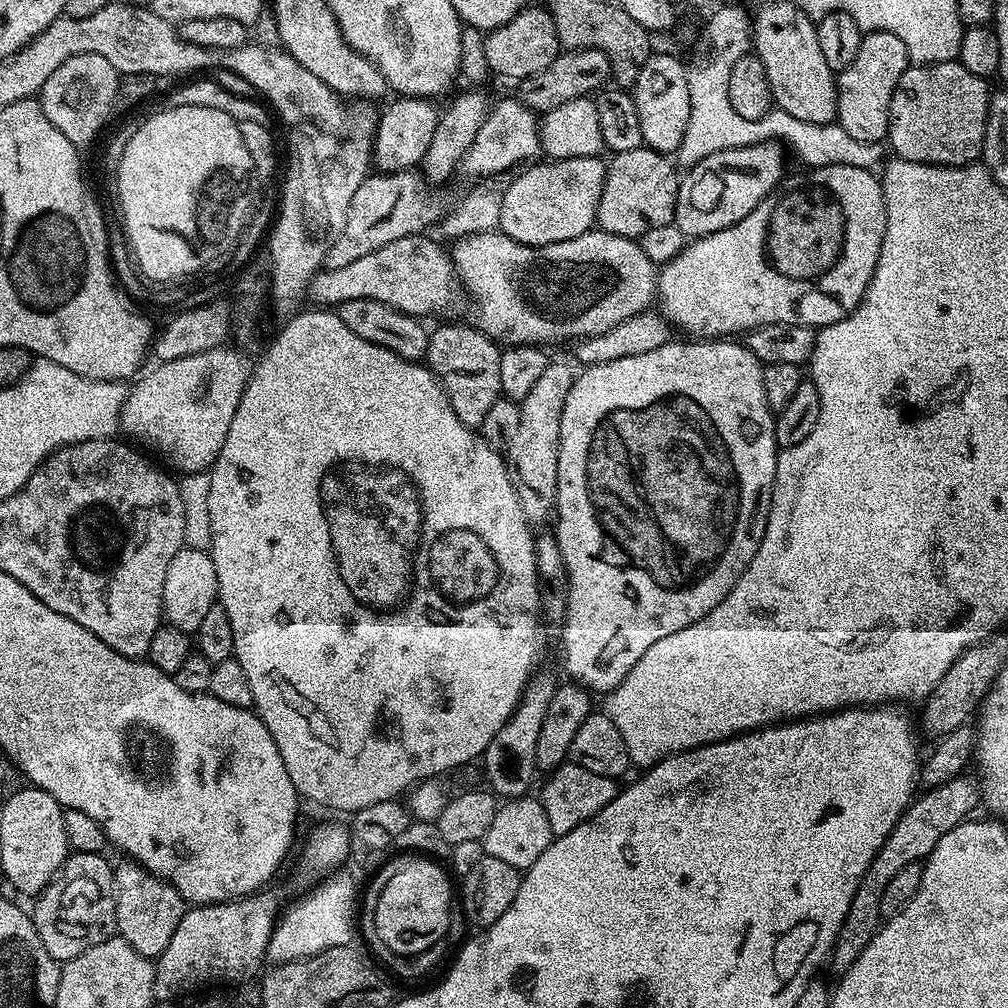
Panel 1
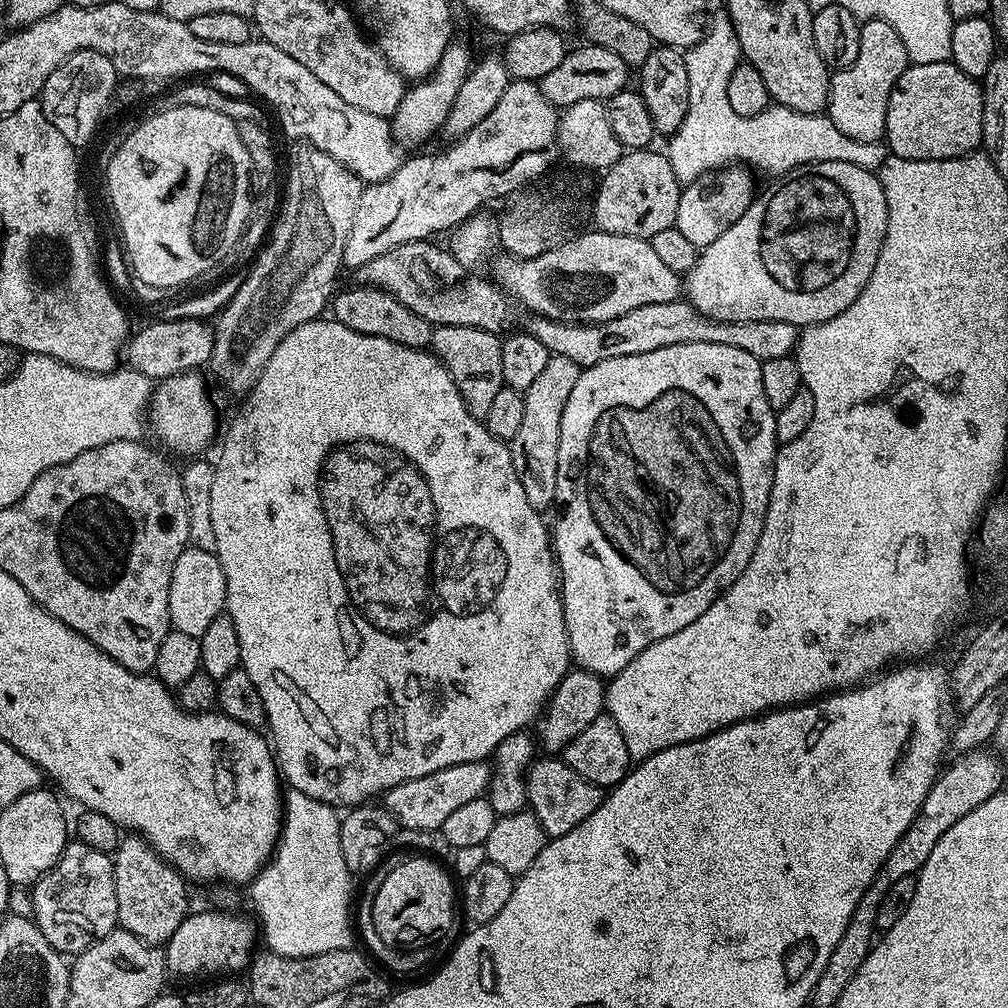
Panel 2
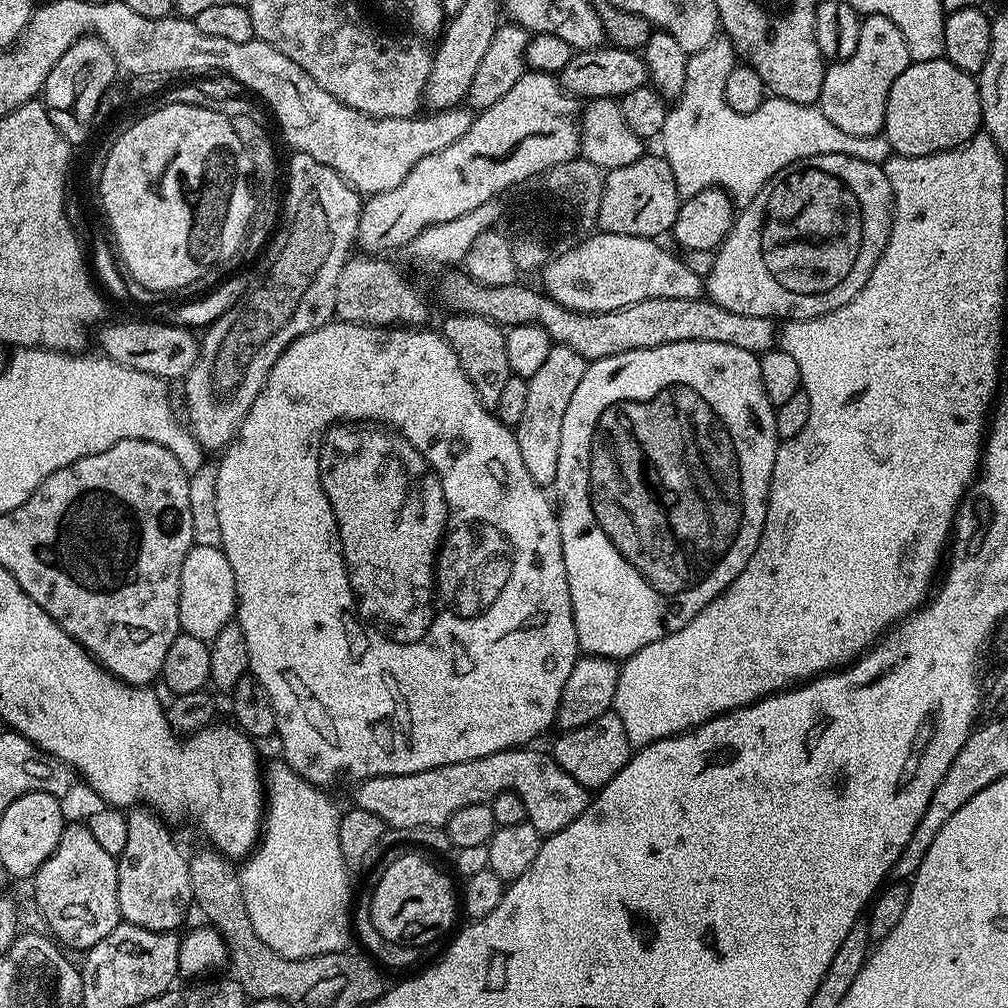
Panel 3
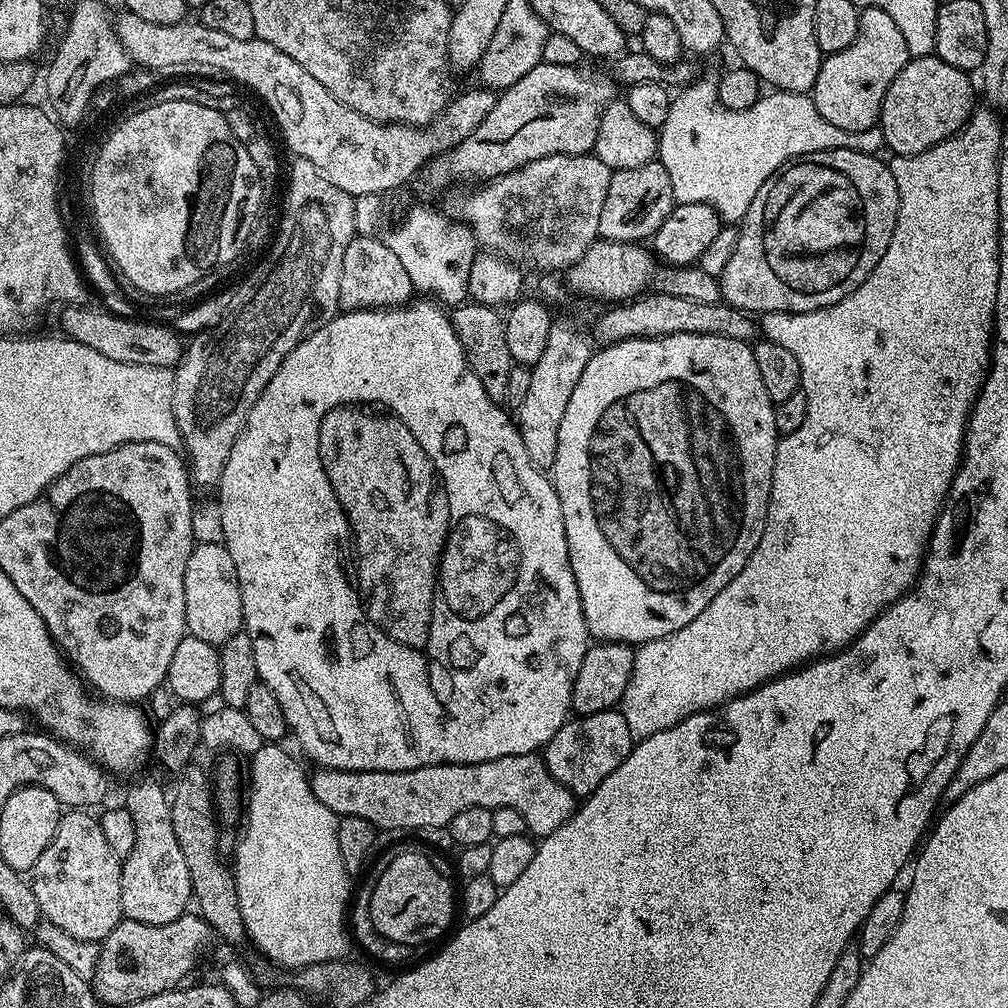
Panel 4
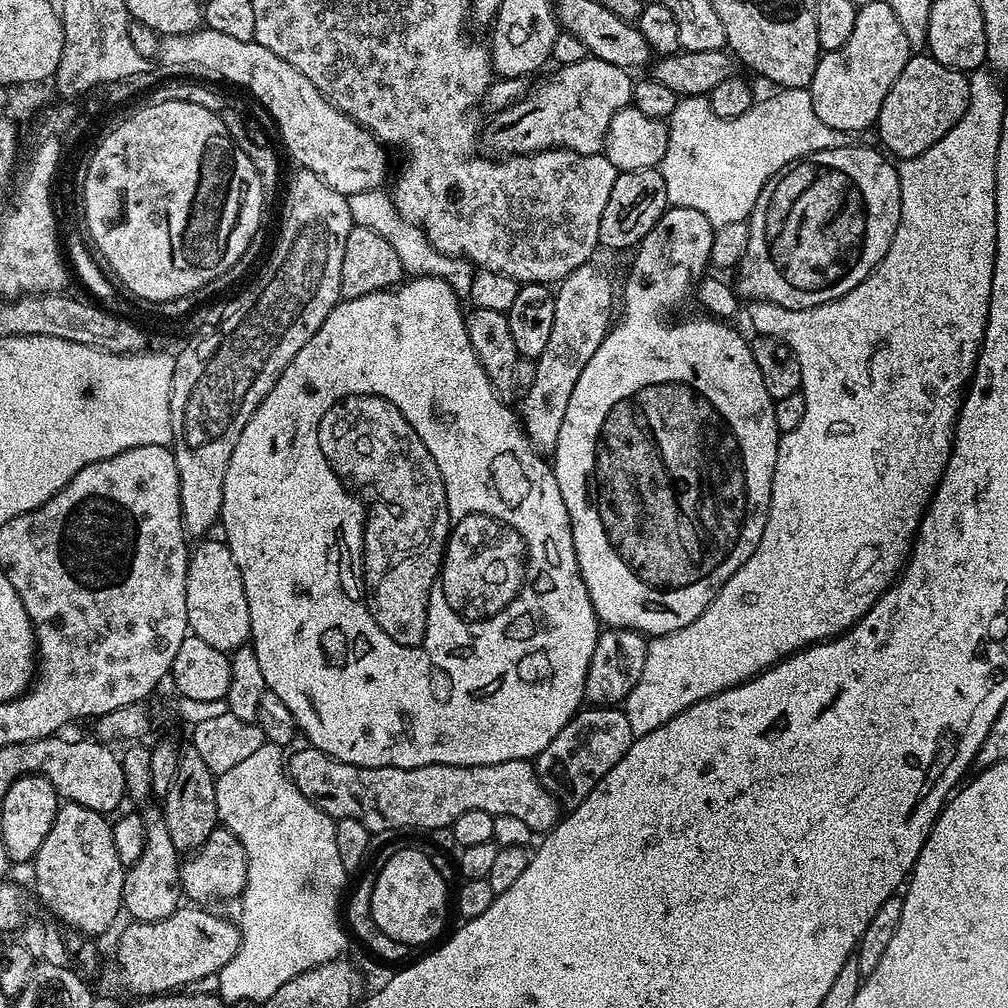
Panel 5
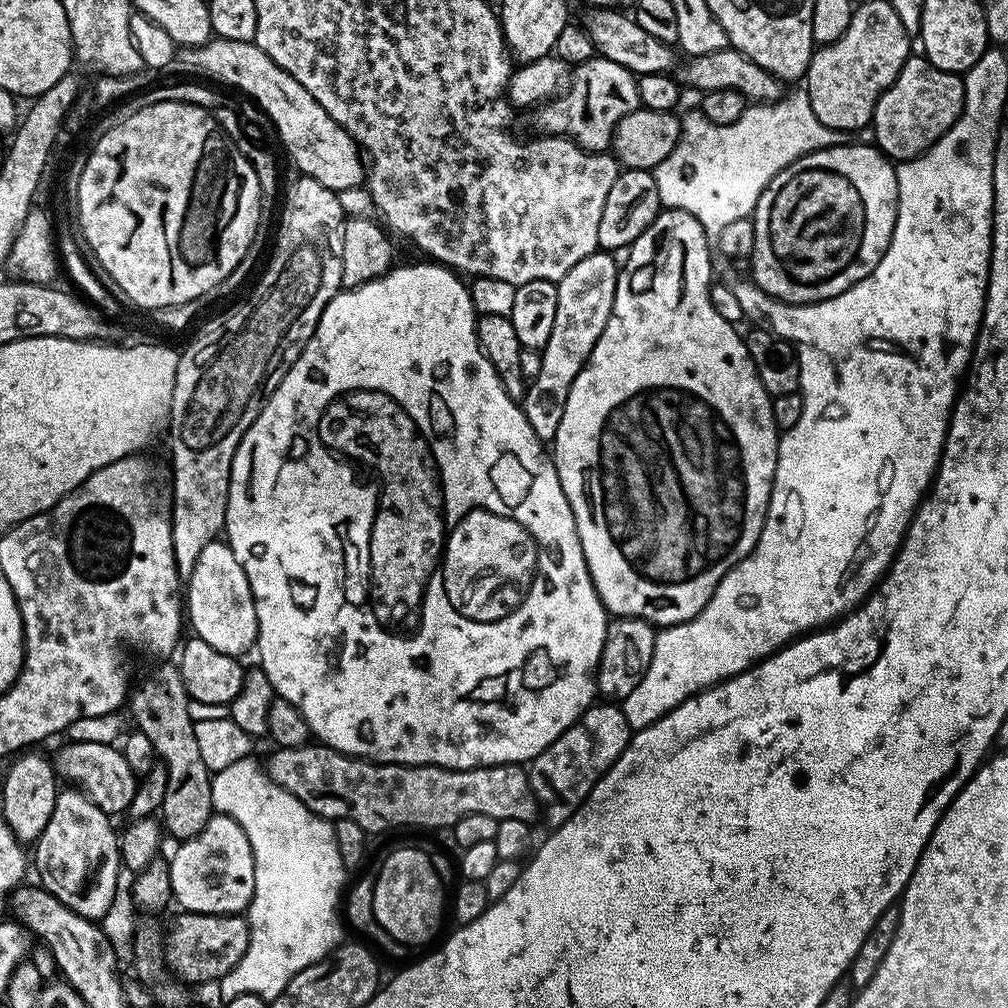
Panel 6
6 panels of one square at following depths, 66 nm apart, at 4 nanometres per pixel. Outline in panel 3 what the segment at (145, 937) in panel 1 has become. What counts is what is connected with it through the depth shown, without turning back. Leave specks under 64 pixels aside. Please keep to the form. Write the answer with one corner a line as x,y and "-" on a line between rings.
136,806
127,813
128,821
126,822
126,846
122,849
122,854
116,857
116,869
118,870
118,906
120,907
120,919
125,924
142,926
151,932
176,932
179,924
188,916
188,908
193,907
192,887
190,886
190,870
188,869
189,857
180,853
180,848
176,845
176,840
172,837
172,832
167,823
157,813
153,812
147,806

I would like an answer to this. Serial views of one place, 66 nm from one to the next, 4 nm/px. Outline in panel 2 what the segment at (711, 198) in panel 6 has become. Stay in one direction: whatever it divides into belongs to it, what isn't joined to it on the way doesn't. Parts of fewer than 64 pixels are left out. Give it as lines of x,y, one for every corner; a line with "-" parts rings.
727,14
713,15
703,40
684,52
690,78
688,109
686,118
682,118
682,126
678,126
666,147
668,161
670,166
674,166
674,174
681,185
737,162
753,169
761,168
764,172
783,174
792,168
801,168
803,164
817,164
830,158
830,121
827,115
802,114
798,110
779,106
770,106
753,116
734,114
730,98
726,98
726,82
730,82
730,74
741,60
740,44
736,41
736,31

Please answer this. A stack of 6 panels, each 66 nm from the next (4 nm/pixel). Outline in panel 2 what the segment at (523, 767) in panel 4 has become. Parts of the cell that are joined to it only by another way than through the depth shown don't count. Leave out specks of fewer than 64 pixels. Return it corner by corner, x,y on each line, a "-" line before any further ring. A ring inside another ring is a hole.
560,758
533,759
528,770
528,808
536,815
545,837
561,836
598,810
602,789
582,778
-
485,761
462,762
458,766
426,774
426,778
414,778
410,782
394,786
389,792
383,793
382,804
392,813
401,829
413,828
416,832
435,833
442,826
442,822
446,822
446,817
453,810
458,810
458,806
481,799
487,793
491,779
491,767

